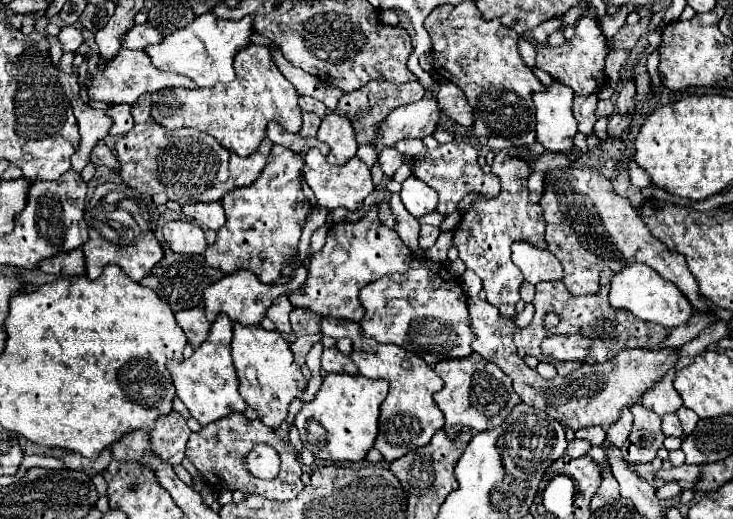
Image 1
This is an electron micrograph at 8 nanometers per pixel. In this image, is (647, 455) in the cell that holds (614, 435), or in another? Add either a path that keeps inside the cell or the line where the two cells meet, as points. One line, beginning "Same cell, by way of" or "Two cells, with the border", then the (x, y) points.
Two cells, with the border (621, 447), (621, 445), (624, 445), (624, 442), (628, 439), (628, 436), (630, 435), (632, 429), (633, 414), (630, 410), (631, 405)

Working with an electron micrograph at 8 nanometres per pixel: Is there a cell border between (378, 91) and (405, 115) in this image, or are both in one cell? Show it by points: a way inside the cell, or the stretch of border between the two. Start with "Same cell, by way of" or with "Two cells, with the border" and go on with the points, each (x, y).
Two cells, with the border (372, 139), (374, 139), (378, 124), (383, 119), (386, 119), (390, 112), (393, 112), (400, 106), (417, 102), (427, 95)

